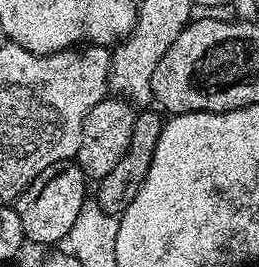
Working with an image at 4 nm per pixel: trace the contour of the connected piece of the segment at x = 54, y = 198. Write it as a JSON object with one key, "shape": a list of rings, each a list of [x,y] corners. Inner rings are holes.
{"shape":[[[73,160],[57,161],[52,167],[44,167],[16,202],[23,238],[38,245],[65,242],[72,231],[72,223],[76,223],[76,215],[80,215],[80,207],[88,200],[86,185],[88,179]]]}

